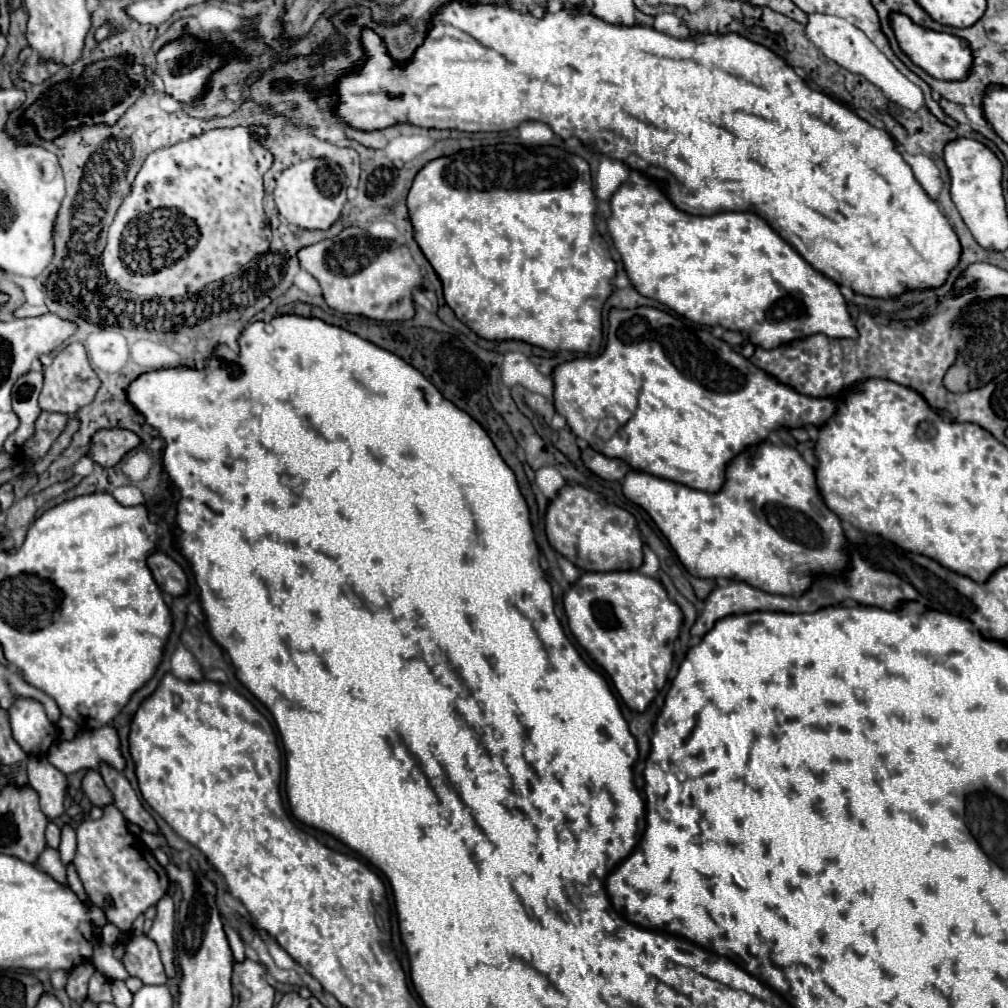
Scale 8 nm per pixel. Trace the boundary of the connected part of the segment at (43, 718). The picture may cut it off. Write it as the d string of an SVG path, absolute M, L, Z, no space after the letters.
M17 698L9 708L9 724L15 742L27 756L43 756L57 738L57 728L49 722L41 702L33 698Z

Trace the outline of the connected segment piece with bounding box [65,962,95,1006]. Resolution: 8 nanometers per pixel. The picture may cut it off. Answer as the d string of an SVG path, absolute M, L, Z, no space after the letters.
M85 962L81 966L77 966L71 974L69 974L69 982L67 982L67 994L73 1002L77 1002L79 1006L85 1004L87 1000L87 982L91 978L91 974L95 972L93 964L91 962Z

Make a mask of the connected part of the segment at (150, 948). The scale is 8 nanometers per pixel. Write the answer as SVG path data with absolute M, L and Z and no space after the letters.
M137 936L127 942L123 964L131 976L143 980L143 984L163 984L165 970L159 958L157 944L147 936Z

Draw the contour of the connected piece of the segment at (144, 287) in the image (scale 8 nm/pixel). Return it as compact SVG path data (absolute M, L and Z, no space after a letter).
M241 126L211 130L199 138L155 150L145 160L131 194L121 204L109 228L107 246L101 254L107 278L139 296L181 298L237 272L239 266L247 264L257 254L268 252L272 230L263 212L263 174L269 170L271 162L271 152L249 136L249 128Z

